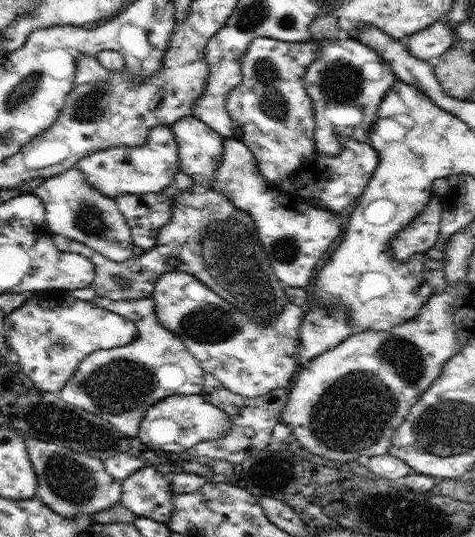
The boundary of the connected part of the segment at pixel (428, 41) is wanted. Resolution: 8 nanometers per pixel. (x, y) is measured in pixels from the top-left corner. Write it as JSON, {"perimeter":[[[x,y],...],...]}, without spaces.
{"perimeter":[[[442,19],[405,39],[406,48],[418,59],[436,62],[454,43],[456,34],[449,21]]]}

